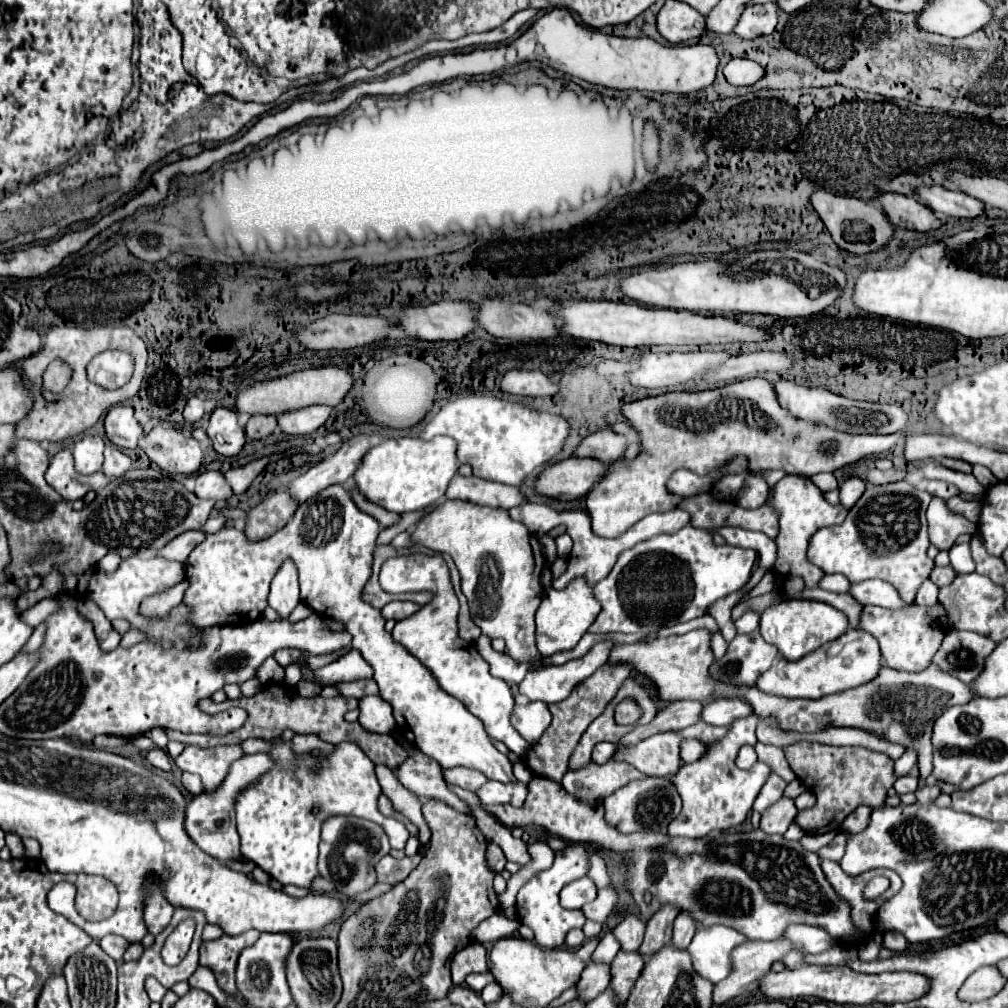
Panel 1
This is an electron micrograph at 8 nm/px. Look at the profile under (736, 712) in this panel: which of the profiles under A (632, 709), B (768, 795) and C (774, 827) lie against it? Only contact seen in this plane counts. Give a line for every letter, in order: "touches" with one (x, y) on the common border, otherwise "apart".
A: apart
B: apart
C: apart

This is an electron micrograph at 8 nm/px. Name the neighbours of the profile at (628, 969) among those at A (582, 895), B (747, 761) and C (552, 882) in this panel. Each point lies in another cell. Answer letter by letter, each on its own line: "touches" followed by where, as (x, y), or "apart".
A: apart
B: apart
C: apart

